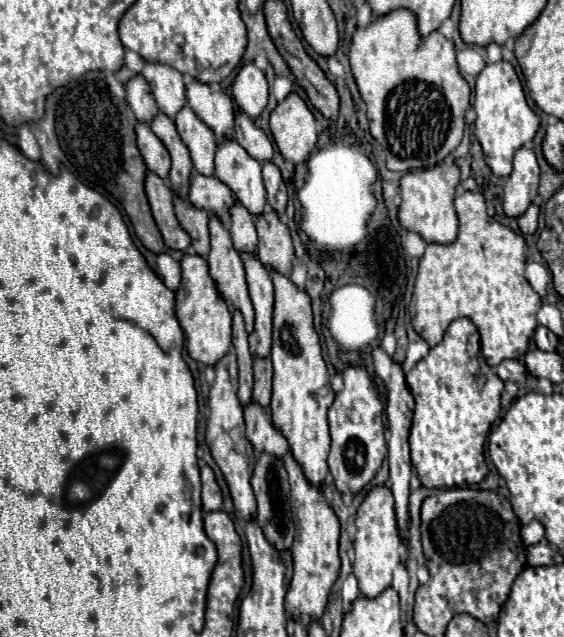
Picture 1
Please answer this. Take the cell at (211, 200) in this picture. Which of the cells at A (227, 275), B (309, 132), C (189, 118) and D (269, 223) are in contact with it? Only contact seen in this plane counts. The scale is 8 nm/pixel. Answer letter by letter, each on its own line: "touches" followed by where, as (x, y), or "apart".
A: touches (219, 221)
B: apart
C: touches (204, 175)
D: apart

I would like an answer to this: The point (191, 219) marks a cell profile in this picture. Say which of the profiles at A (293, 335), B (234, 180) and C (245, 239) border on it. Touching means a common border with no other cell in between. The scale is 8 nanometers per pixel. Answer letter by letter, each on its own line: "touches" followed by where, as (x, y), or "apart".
A: apart
B: apart
C: apart

